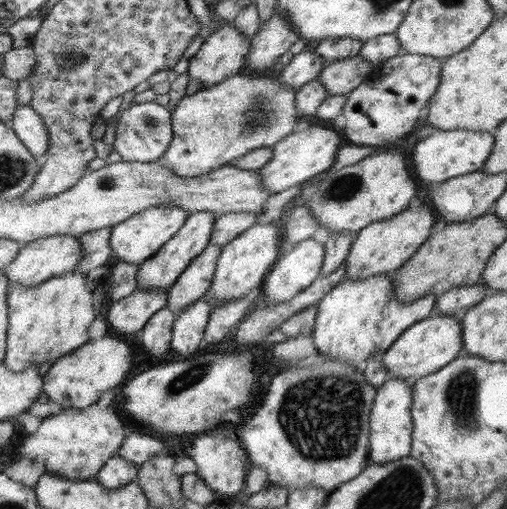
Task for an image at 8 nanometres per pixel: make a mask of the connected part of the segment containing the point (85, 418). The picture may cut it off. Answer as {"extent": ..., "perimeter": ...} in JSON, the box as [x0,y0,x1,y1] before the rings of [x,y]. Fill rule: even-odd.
{"extent":[18,403,163,479],"perimeter":[[[96,403],[84,409],[64,407],[57,415],[52,414],[41,420],[36,433],[26,437],[24,443],[18,447],[18,457],[43,459],[45,471],[66,479],[90,479],[115,455],[140,466],[156,454],[163,453],[162,436],[149,431],[134,433],[128,429],[129,424],[126,421],[120,410],[116,411],[112,404],[102,408]]]}

